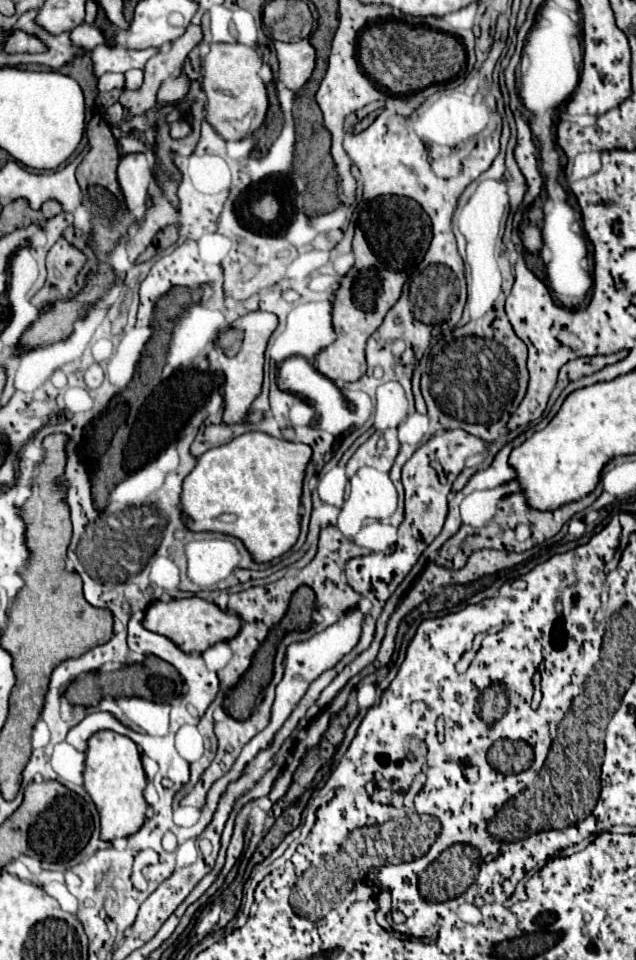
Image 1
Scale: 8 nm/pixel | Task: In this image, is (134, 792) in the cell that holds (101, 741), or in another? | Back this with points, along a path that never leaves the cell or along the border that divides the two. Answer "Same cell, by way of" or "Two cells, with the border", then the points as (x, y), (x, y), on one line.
Same cell, by way of (113, 768)

